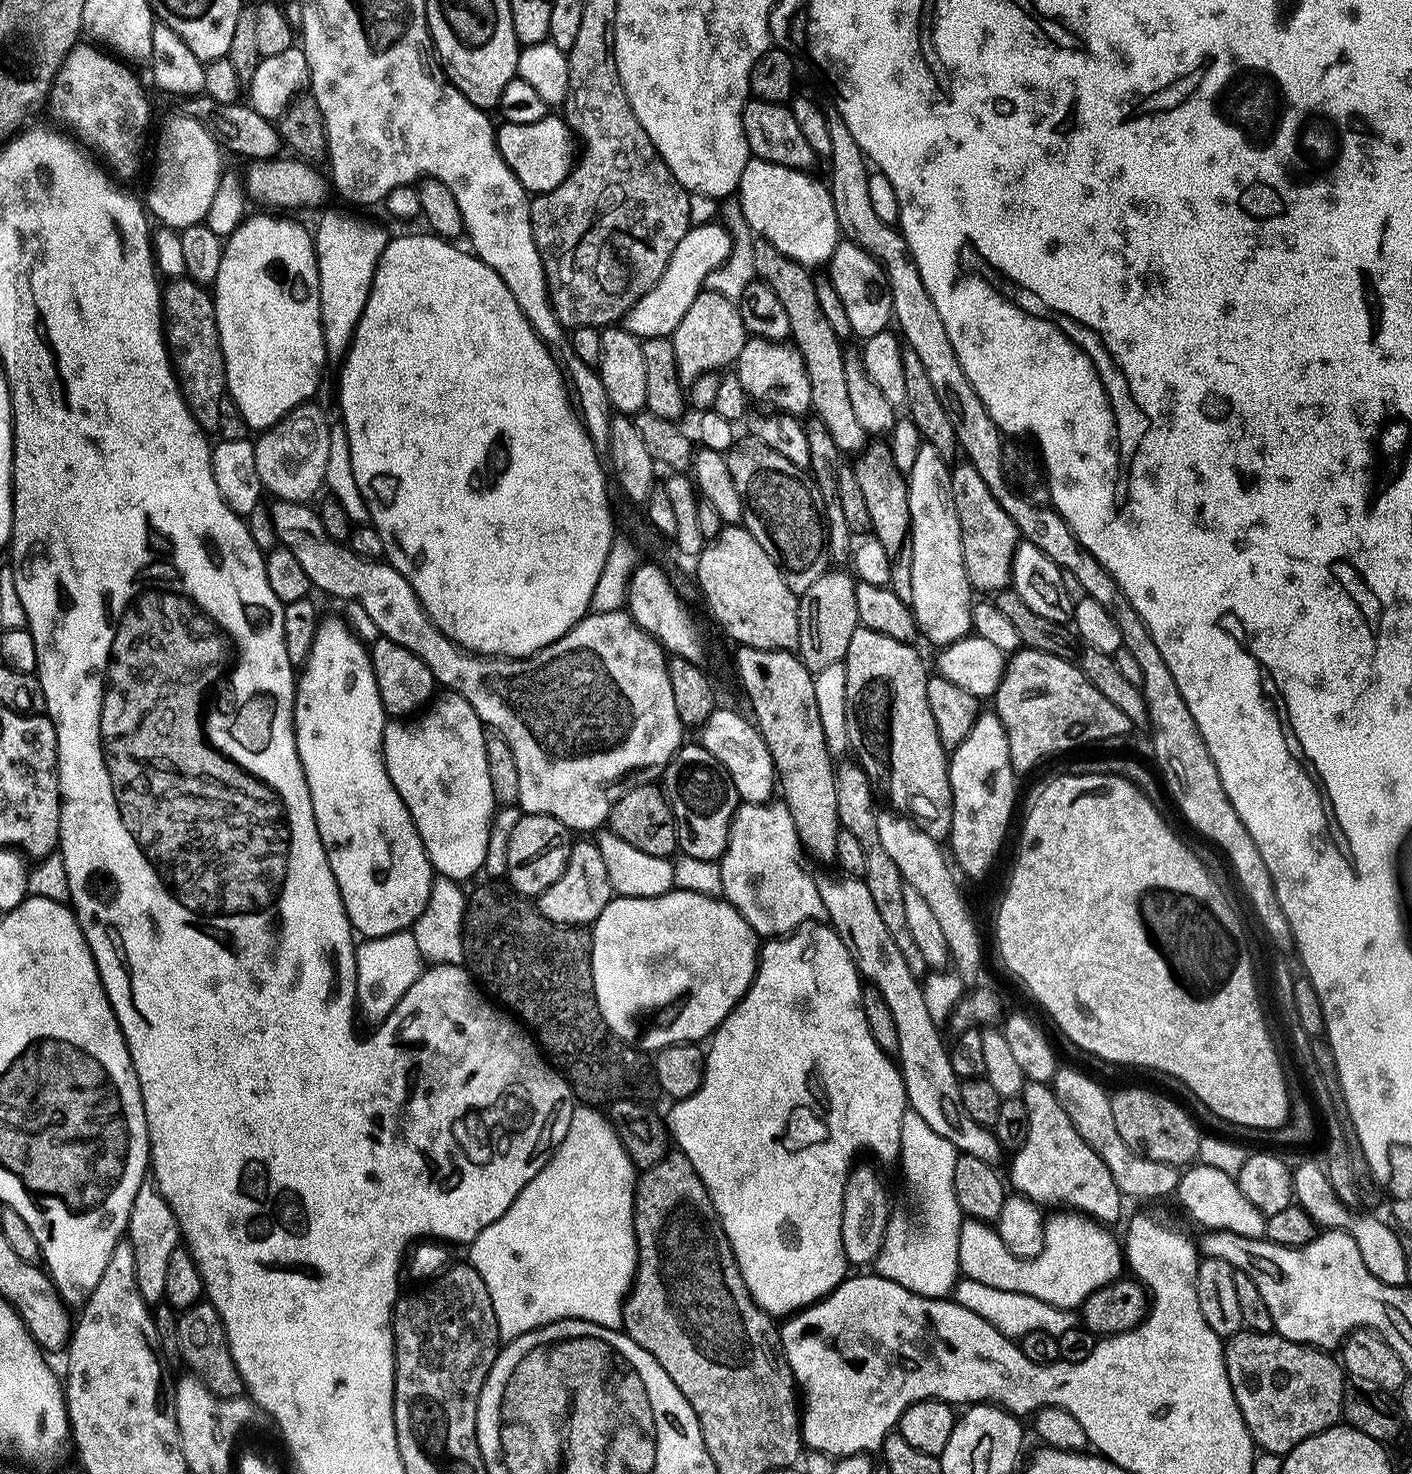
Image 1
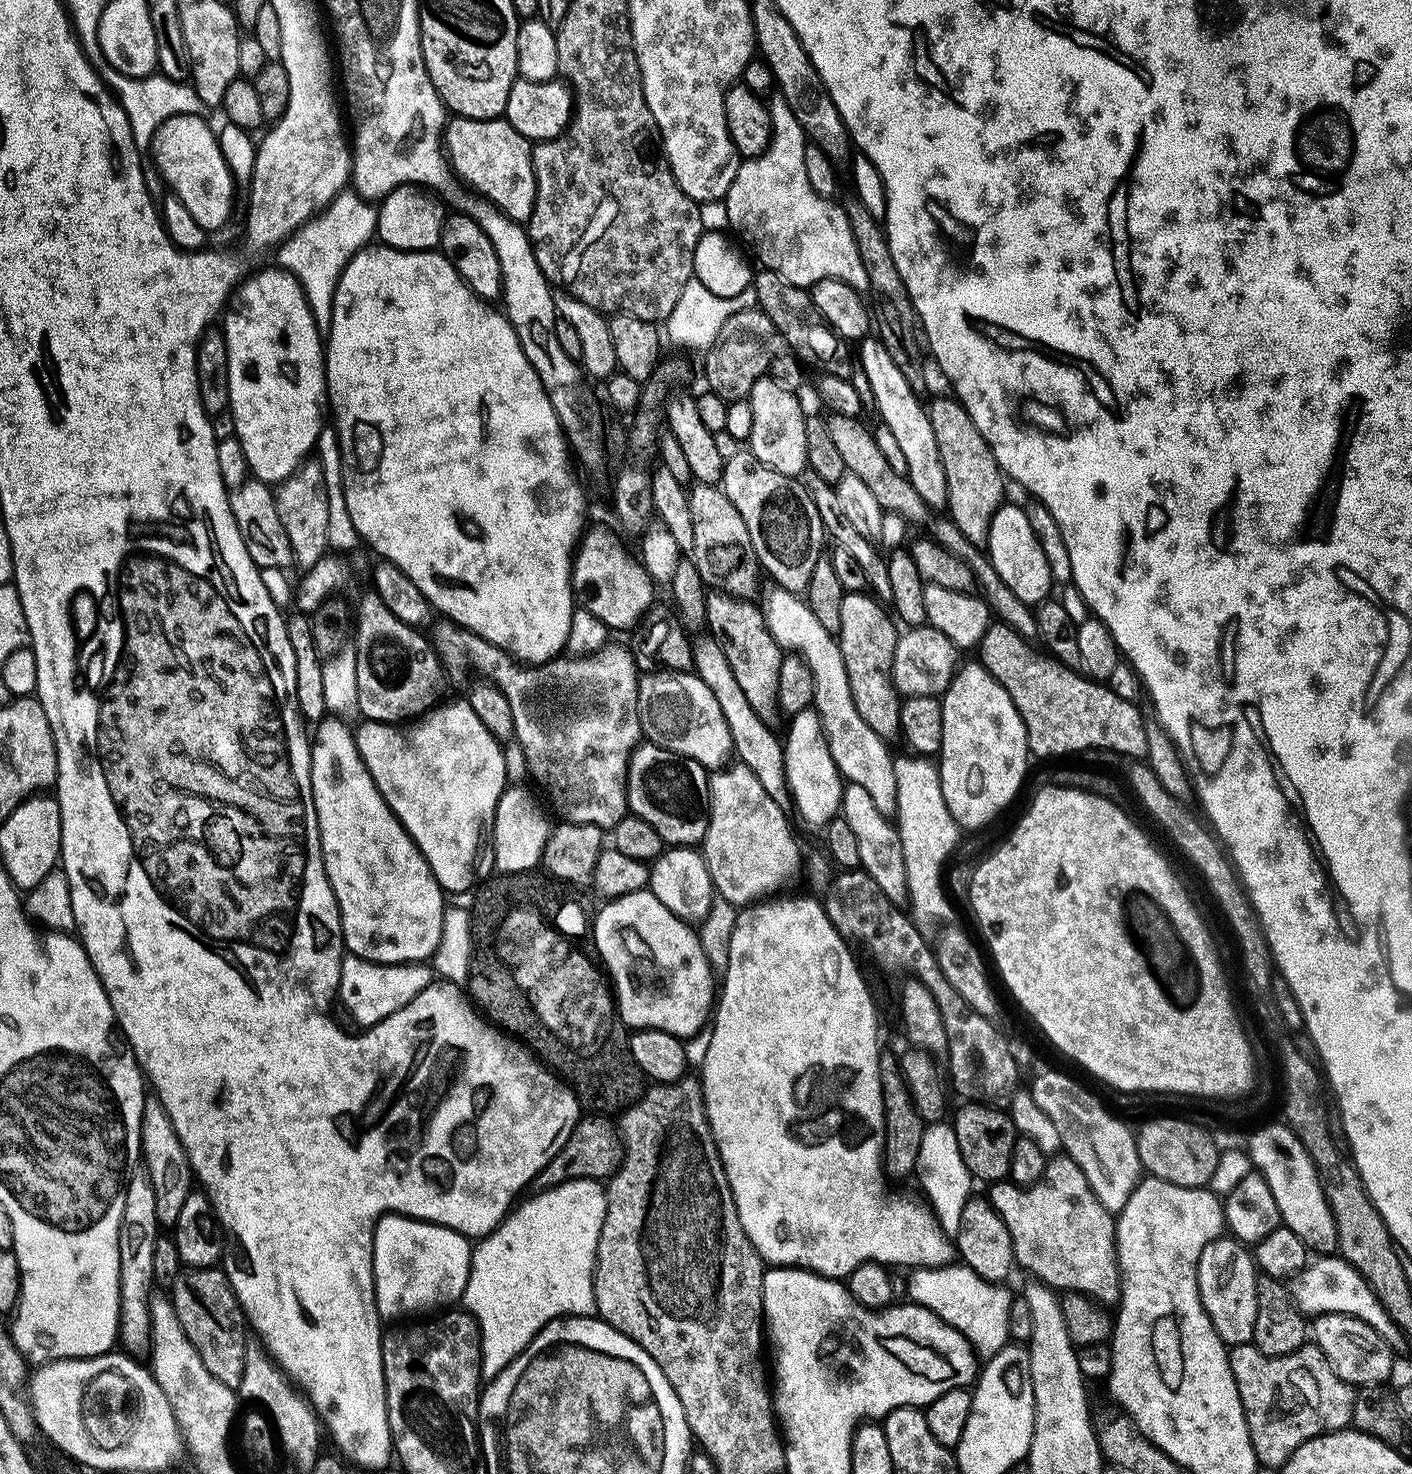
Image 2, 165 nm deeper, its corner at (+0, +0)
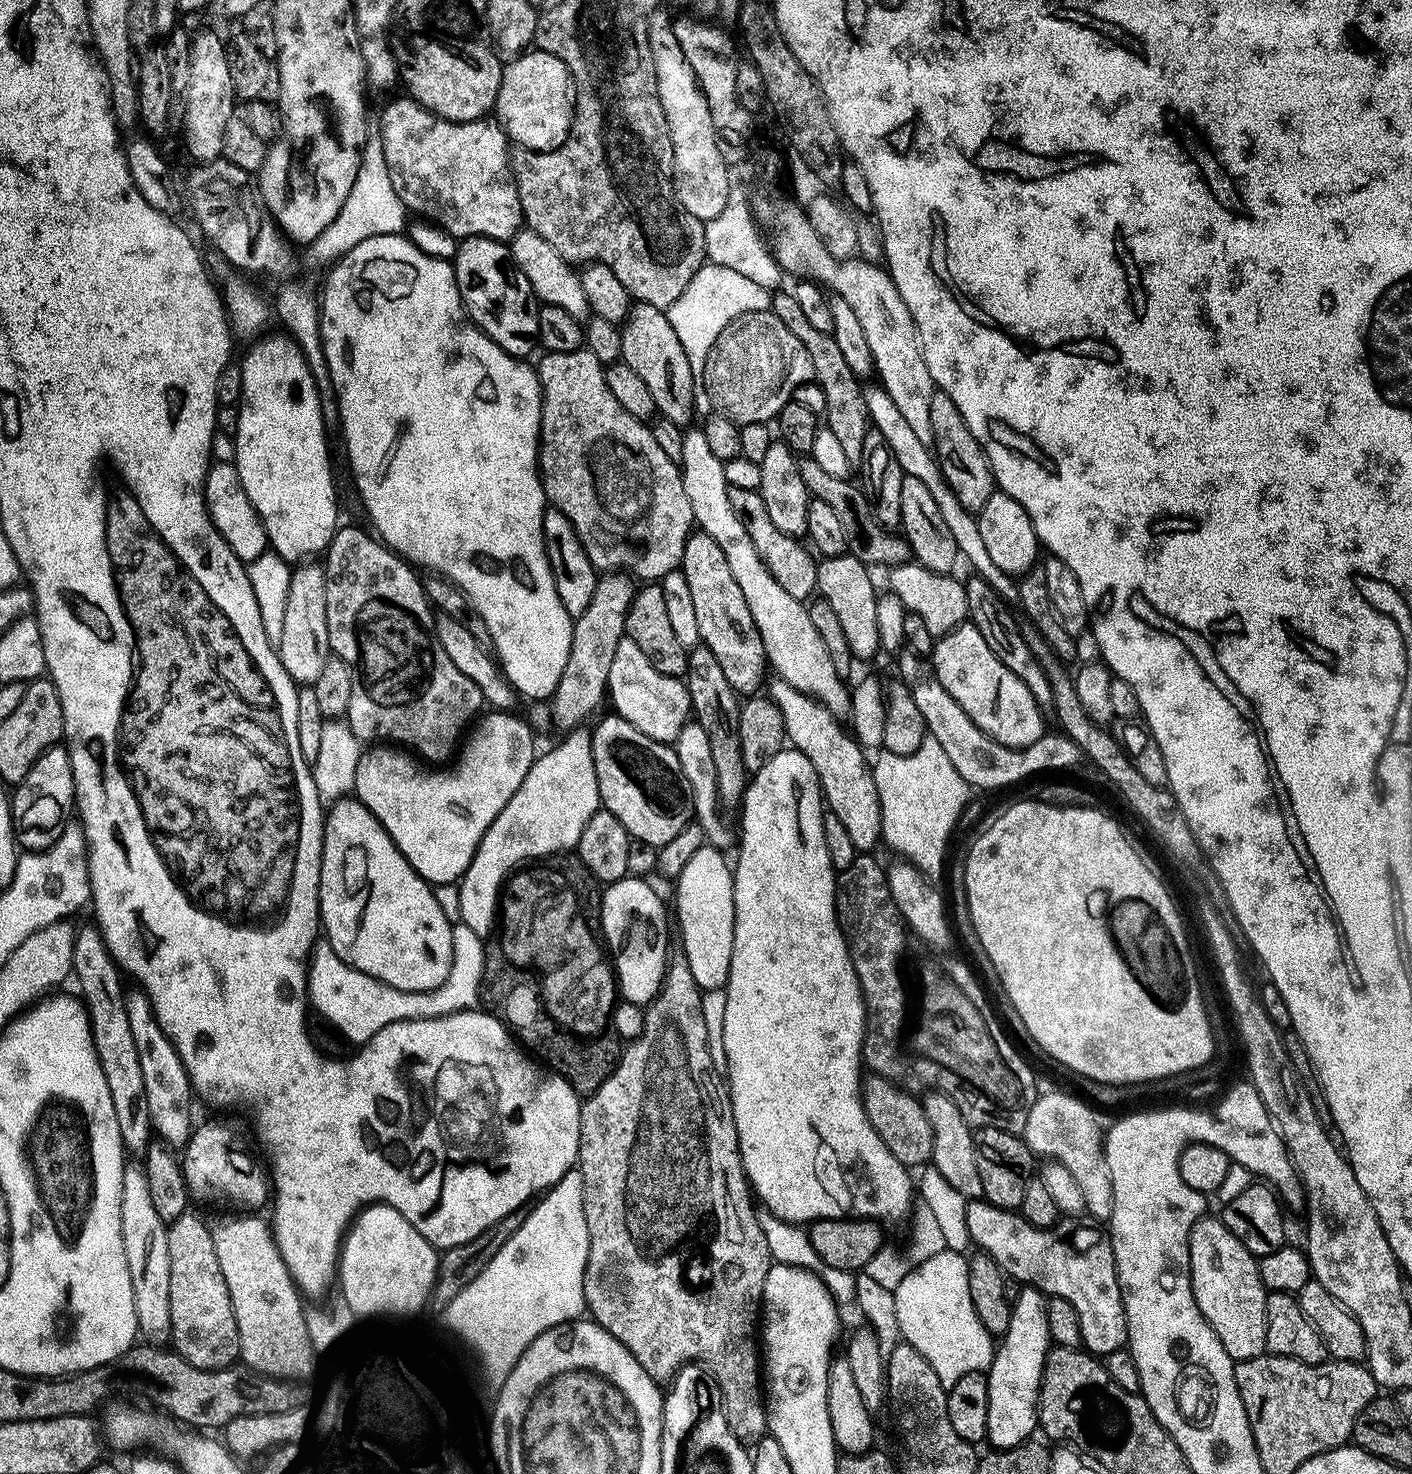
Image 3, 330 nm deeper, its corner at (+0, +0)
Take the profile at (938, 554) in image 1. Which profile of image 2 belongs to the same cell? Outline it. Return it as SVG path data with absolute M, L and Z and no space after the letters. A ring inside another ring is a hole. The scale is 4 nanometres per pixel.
M869 338L863 341L859 348L858 359L866 372L870 388L874 390L875 411L884 419L881 420L883 427L894 433L894 438L906 457L907 479L914 486L914 490L918 490L918 498L922 498L929 509L947 509L946 470L942 470L942 454L938 450L938 441L934 438L934 426L930 426L925 401L922 402L916 397L917 389L902 374L902 370L898 370L898 362L890 358L890 350L886 350L879 338Z

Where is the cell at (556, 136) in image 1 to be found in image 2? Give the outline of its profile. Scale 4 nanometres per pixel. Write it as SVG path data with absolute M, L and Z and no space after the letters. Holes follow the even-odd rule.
M456 118L446 129L446 155L453 173L463 183L465 180L469 184L467 187L477 197L487 200L516 224L527 225L536 205L536 171L532 161L532 149L530 141L504 118Z

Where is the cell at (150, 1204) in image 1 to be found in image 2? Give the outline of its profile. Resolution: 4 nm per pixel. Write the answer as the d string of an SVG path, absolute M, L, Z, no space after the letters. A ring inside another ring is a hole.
M155 1098L145 1099L142 1114L142 1160L150 1182L154 1182L154 1195L158 1206L158 1222L161 1226L175 1226L178 1214L186 1206L186 1198L194 1191L194 1177L190 1158L186 1154L186 1146L182 1146L182 1138L178 1138L178 1130L174 1130L174 1122L170 1122L170 1114Z

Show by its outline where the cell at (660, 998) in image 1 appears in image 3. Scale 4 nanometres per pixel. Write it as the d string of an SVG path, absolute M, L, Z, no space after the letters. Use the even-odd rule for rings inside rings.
M629 878L627 880L620 880L618 883L611 885L603 893L602 896L602 936L606 941L607 947L610 949L611 959L614 961L614 971L618 977L618 988L622 993L623 999L630 1003L647 1006L652 1003L660 994L660 988L664 984L664 978L668 974L670 967L670 955L668 956L668 916L670 920L670 912L664 909L664 904L660 901L660 896L654 889L648 885L649 881L644 878Z

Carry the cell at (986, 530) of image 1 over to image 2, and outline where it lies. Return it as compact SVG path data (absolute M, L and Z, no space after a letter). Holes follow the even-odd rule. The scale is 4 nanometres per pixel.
M951 395L948 396L927 405L930 426L934 426L934 438L938 441L938 450L942 454L942 470L946 470L947 511L950 513L950 519L958 526L958 530L962 530L962 534L966 534L966 538L972 545L975 548L983 549L990 538L990 526L994 522L998 510L1006 503L1006 497L1004 497L1006 477L994 458L994 450L990 450L986 438L982 438L982 430L978 430L978 426L974 426L974 418L970 418L970 414L959 400Z

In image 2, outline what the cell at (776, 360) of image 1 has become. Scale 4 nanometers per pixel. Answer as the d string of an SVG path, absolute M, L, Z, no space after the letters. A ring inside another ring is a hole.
M771 378L759 380L754 386L751 397L754 406L754 430L750 430L747 447L762 462L762 466L770 466L778 474L800 478L809 471L806 454L806 426L809 417L804 416L804 408L800 405L801 397L782 390Z

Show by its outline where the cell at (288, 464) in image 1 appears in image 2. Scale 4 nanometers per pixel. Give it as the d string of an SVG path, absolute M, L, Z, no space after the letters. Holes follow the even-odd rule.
M305 463L304 467L299 468L286 483L279 485L275 497L278 518L286 530L286 538L290 538L295 567L309 570L318 566L318 562L322 562L330 552L328 545L330 505L327 497L326 474L322 464Z

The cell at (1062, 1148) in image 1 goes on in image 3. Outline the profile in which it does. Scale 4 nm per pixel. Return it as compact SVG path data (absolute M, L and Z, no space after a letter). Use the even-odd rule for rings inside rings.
M983 1198L973 1199L969 1203L966 1210L966 1226L970 1226L973 1245L983 1255L994 1258L994 1262L1002 1269L1005 1277L1013 1281L1021 1280L1019 1282L1021 1285L1034 1287L1051 1299L1065 1299L1072 1305L1077 1311L1083 1347L1093 1356L1103 1358L1128 1348L1128 1319L1124 1309L1124 1295L1120 1289L1116 1255L1112 1249L1111 1239L1105 1233L1103 1236L1096 1228L1075 1228L1067 1222L1061 1223L1055 1230L1035 1228L1024 1220L1023 1215L989 1204Z

